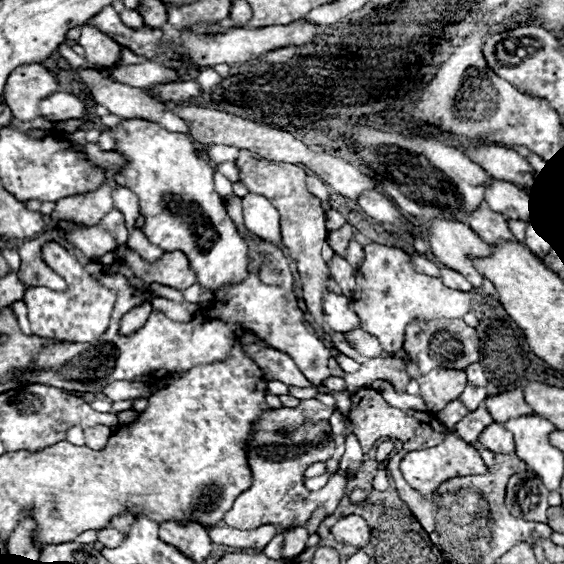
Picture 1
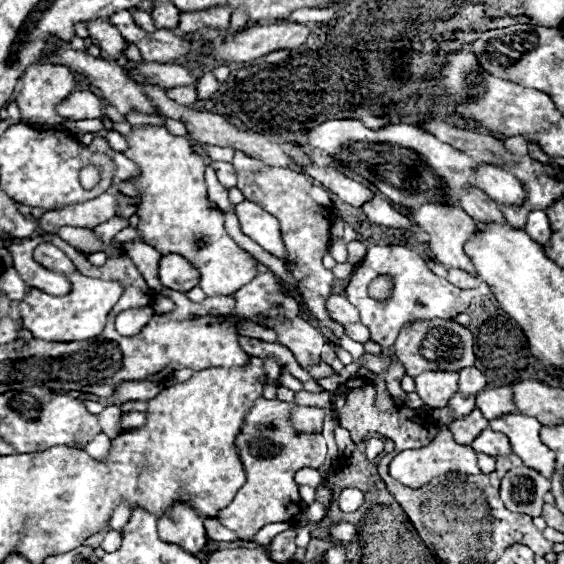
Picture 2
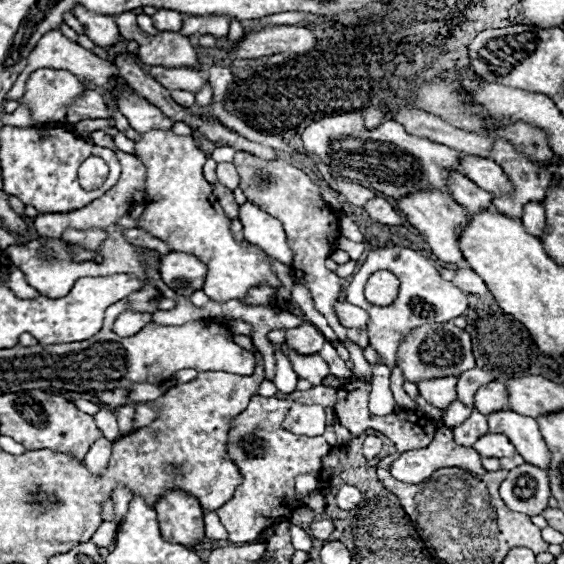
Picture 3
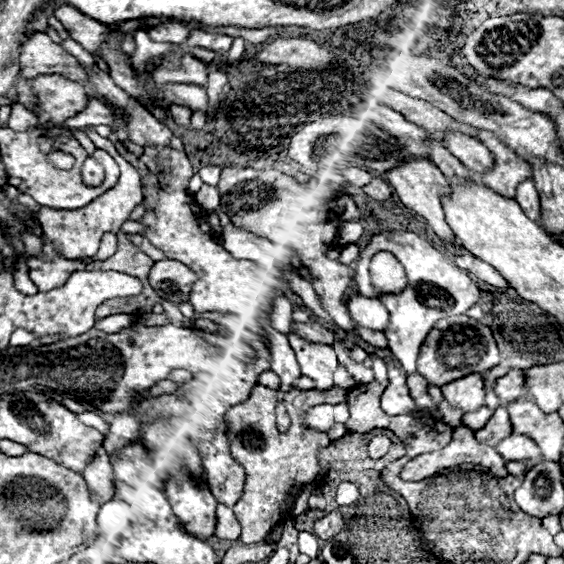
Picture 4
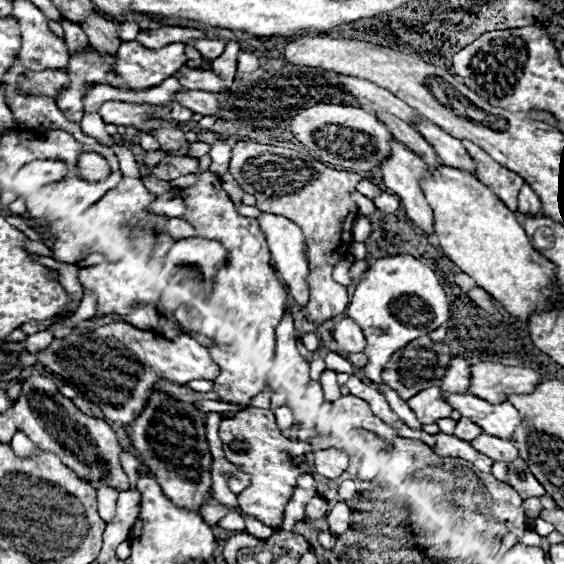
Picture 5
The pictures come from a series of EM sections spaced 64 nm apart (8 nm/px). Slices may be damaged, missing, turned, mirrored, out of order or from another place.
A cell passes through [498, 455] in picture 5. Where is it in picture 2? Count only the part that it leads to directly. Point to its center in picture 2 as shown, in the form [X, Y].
[494, 444]

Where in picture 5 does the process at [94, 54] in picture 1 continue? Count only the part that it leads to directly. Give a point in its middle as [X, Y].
[71, 2]

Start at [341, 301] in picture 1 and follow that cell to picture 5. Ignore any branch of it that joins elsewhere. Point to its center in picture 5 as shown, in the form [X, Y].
[350, 340]

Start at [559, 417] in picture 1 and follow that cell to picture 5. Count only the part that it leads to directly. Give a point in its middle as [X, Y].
[492, 381]

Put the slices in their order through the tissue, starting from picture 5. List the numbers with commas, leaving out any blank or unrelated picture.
5, 4, 3, 2, 1

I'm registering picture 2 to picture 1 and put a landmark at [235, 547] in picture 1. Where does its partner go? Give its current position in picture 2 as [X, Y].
[231, 545]

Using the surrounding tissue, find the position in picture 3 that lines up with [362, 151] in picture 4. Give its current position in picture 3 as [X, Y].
[366, 168]

